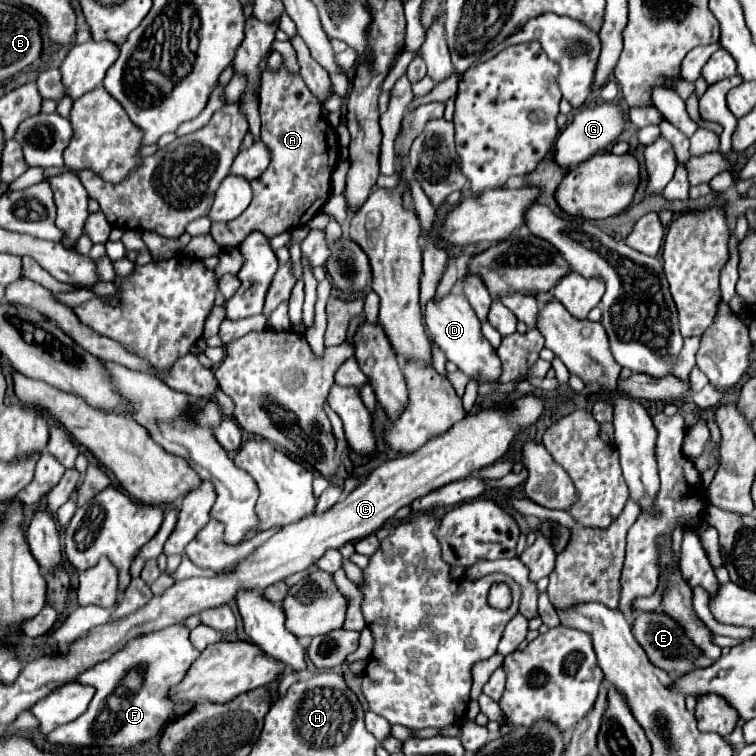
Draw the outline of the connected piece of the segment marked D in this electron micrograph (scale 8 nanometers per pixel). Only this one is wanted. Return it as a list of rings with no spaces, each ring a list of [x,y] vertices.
[[[449,292],[443,298],[431,298],[425,306],[425,326],[427,326],[427,334],[431,338],[433,344],[437,344],[443,354],[447,356],[447,360],[455,362],[459,370],[463,370],[469,378],[473,376],[481,376],[479,382],[497,382],[499,374],[501,374],[501,362],[495,354],[495,348],[489,344],[487,338],[483,338],[481,334],[481,324],[479,318],[473,314],[471,304],[467,302],[463,292]]]

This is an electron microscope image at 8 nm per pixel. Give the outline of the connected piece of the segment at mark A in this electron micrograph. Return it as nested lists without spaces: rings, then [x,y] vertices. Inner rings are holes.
[[[285,64],[275,72],[263,70],[259,102],[261,102],[261,122],[263,122],[261,142],[269,148],[271,162],[269,168],[257,180],[251,182],[253,200],[249,208],[241,214],[241,218],[227,224],[211,226],[211,236],[221,248],[237,248],[251,232],[261,232],[267,238],[273,238],[285,230],[307,226],[309,220],[315,218],[321,212],[321,208],[327,204],[331,194],[331,174],[339,160],[339,142],[333,126],[329,126],[329,122],[321,116],[321,102],[309,92],[303,78],[299,74],[291,74],[285,68]]]

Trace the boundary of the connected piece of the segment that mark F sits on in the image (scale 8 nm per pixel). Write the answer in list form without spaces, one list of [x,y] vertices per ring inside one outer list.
[[[181,624],[133,638],[109,660],[97,662],[75,678],[75,682],[97,688],[95,696],[77,720],[53,730],[47,736],[47,742],[61,746],[65,752],[89,746],[131,750],[155,738],[177,710],[177,702],[169,698],[169,690],[183,680],[197,656],[199,652],[189,642],[189,630]]]

